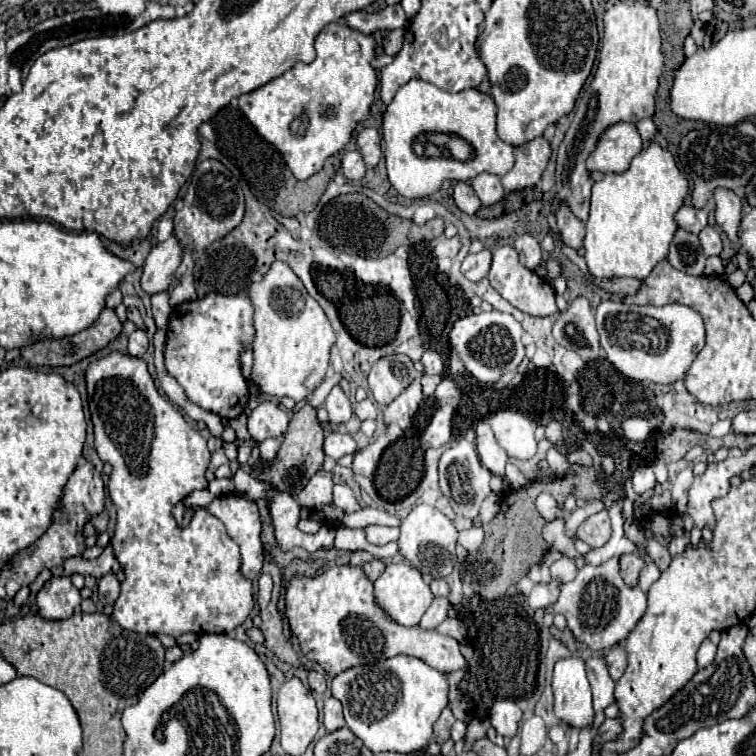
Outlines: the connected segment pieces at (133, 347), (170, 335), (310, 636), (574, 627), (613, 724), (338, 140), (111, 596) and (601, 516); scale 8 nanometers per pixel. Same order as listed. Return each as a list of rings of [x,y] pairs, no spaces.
[[[135,329],[131,335],[129,335],[129,355],[135,355],[135,357],[143,357],[143,353],[147,351],[147,345],[149,345],[149,339],[145,335],[145,331],[141,329]]]
[[[207,293],[201,299],[185,301],[173,309],[167,327],[165,369],[183,387],[187,399],[205,411],[217,413],[223,419],[239,417],[249,401],[249,387],[241,375],[241,353],[251,349],[253,343],[253,305],[247,297]]]
[[[333,565],[315,577],[293,575],[285,595],[287,619],[293,635],[299,639],[301,651],[309,661],[319,663],[327,675],[385,661],[397,655],[411,655],[441,673],[451,673],[465,667],[459,643],[435,629],[397,625],[373,597],[373,581],[361,567]]]
[[[611,557],[601,565],[585,565],[579,575],[563,583],[559,589],[559,599],[551,607],[553,613],[563,613],[567,617],[567,627],[573,635],[585,643],[589,649],[609,649],[623,641],[647,609],[647,595],[637,585],[625,585],[619,571],[619,557]]]
[[[605,719],[605,723],[599,727],[597,735],[595,735],[595,743],[593,743],[593,753],[599,751],[599,745],[603,745],[605,741],[617,741],[617,737],[621,735],[621,721],[619,719]]]
[[[341,21],[331,23],[317,35],[315,51],[317,57],[313,63],[297,63],[291,71],[283,73],[281,77],[269,81],[253,93],[239,97],[239,107],[249,119],[249,123],[267,143],[281,151],[287,167],[301,181],[315,175],[323,167],[327,157],[335,155],[351,141],[353,129],[369,115],[369,107],[373,103],[373,93],[377,87],[377,73],[369,65],[369,61],[375,55],[375,41],[369,35],[351,31]]]
[[[105,575],[99,579],[99,597],[105,601],[105,605],[111,605],[119,597],[119,581],[115,575]]]
[[[601,511],[579,525],[573,539],[581,539],[591,547],[603,547],[611,537],[611,521],[607,511]]]

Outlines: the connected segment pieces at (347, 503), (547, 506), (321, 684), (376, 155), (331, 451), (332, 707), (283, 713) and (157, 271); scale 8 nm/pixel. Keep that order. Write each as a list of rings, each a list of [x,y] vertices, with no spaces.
[[[335,485],[333,487],[333,505],[345,509],[345,511],[357,511],[359,505],[353,497],[353,491],[347,485]]]
[[[541,493],[539,497],[537,497],[537,511],[545,517],[545,521],[553,521],[553,519],[565,519],[565,515],[563,515],[563,511],[559,509],[559,505],[557,505],[557,501],[549,495],[549,493]]]
[[[311,669],[309,671],[309,687],[317,693],[325,693],[327,691],[327,683],[325,683],[325,671],[321,669]]]
[[[363,127],[357,133],[357,149],[361,151],[365,165],[375,167],[381,159],[381,137],[375,127]]]
[[[335,431],[335,433],[327,433],[325,435],[325,443],[323,443],[323,451],[327,457],[331,459],[339,459],[347,453],[355,453],[357,445],[355,441],[347,435],[347,433],[341,433],[341,431]]]
[[[329,697],[325,701],[325,707],[323,707],[323,725],[325,725],[327,733],[345,727],[345,719],[343,719],[343,713],[341,713],[341,703],[335,697]]]
[[[297,679],[283,683],[277,695],[281,747],[289,755],[303,755],[313,737],[317,735],[317,705],[311,691]]]
[[[171,235],[167,241],[157,243],[143,265],[143,277],[141,277],[143,291],[151,295],[169,289],[171,275],[181,265],[181,259],[183,259],[183,245],[175,235]]]

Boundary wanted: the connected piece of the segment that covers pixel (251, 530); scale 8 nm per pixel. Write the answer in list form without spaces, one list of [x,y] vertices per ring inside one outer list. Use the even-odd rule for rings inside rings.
[[[241,495],[215,497],[207,509],[227,529],[229,537],[241,547],[241,573],[247,579],[257,579],[263,567],[261,545],[261,517],[255,501]]]

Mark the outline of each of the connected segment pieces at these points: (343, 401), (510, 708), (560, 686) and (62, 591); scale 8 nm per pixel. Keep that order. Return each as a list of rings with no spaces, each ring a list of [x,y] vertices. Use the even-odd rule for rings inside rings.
[[[333,387],[331,393],[327,395],[325,399],[325,409],[329,413],[329,423],[331,425],[341,425],[341,423],[347,423],[353,415],[351,411],[351,403],[349,403],[349,397],[341,391],[341,387]]]
[[[497,699],[489,709],[489,721],[499,735],[511,739],[517,733],[517,723],[521,721],[521,709],[511,699]]]
[[[565,657],[553,669],[555,717],[571,727],[587,727],[593,723],[591,687],[585,675],[585,661],[581,657]]]
[[[51,577],[37,593],[39,615],[45,619],[67,619],[81,605],[81,593],[69,577]]]

